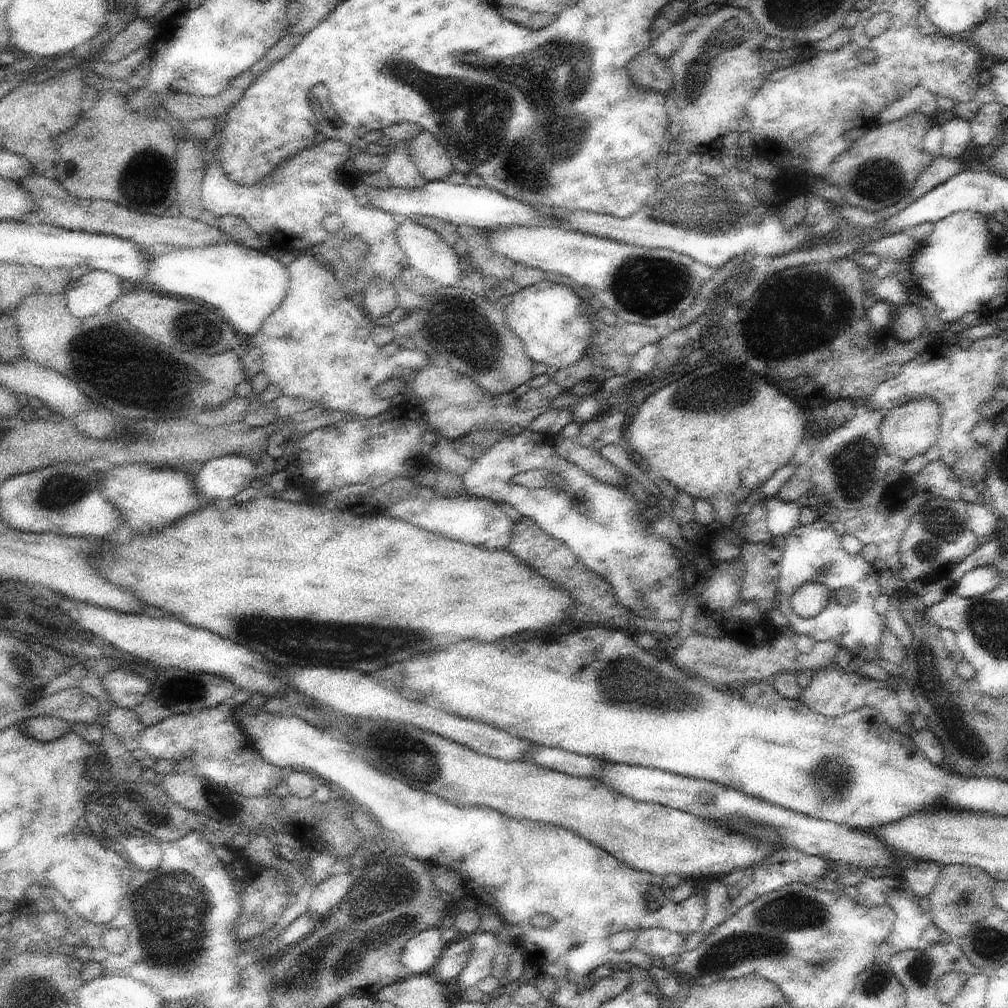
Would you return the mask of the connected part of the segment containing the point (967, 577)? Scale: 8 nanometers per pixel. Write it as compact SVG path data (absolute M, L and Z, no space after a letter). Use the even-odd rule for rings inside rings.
M992 566L976 568L956 576L952 592L962 597L978 597L992 592L1002 580L1004 576Z

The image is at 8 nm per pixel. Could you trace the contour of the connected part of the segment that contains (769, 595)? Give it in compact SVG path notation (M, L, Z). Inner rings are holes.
M784 536L772 538L770 542L752 544L744 542L742 558L745 564L745 578L742 584L742 600L754 600L764 614L774 607L779 597L778 580L785 550Z

